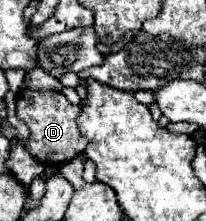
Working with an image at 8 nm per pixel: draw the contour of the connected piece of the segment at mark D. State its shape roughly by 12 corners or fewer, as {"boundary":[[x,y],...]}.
{"boundary":[[23,89],[17,117],[43,165],[85,151],[79,105],[59,91]]}

